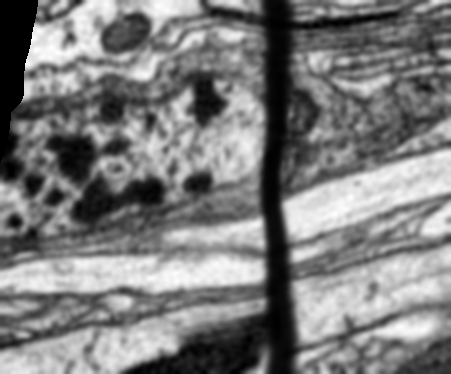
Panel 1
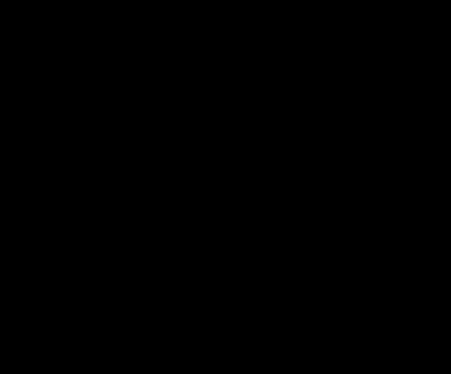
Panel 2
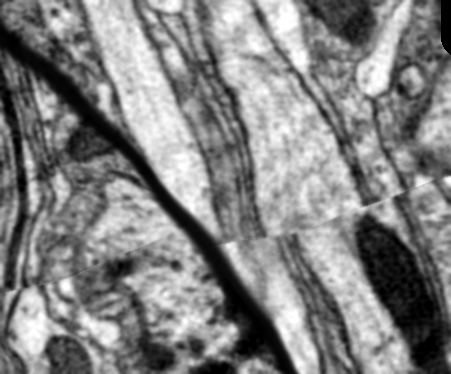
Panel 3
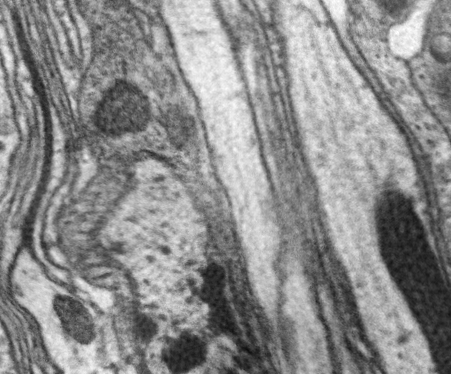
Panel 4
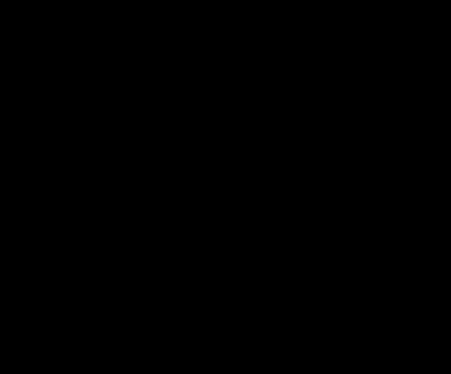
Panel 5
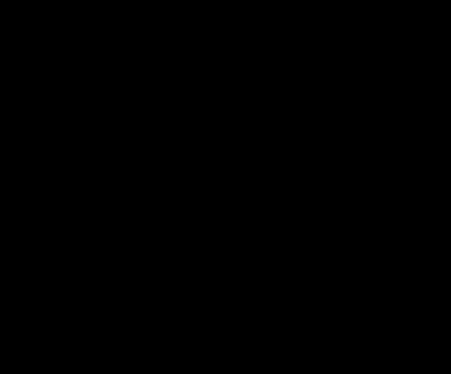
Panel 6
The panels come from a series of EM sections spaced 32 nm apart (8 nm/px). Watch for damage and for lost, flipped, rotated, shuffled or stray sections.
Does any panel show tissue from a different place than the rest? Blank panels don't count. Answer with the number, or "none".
none

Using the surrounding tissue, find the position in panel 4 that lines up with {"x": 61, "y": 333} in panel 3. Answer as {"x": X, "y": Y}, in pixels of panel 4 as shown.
{"x": 65, "y": 294}

